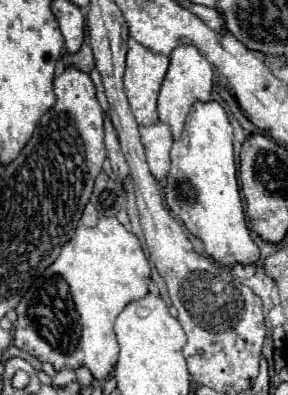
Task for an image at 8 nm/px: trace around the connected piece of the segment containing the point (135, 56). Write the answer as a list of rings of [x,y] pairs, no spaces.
[[[128,39],[124,91],[130,101],[132,113],[140,125],[158,121],[156,99],[164,75],[168,71],[168,57],[150,51],[148,47]]]

